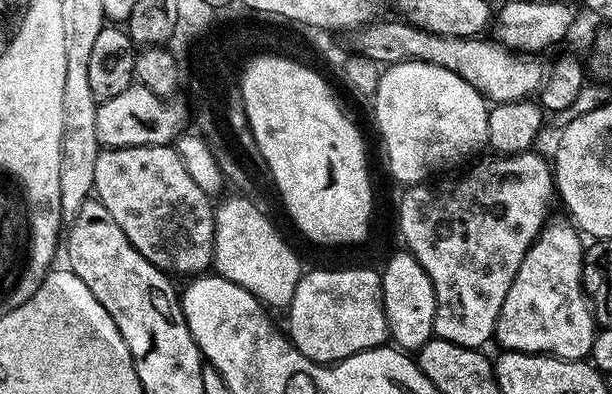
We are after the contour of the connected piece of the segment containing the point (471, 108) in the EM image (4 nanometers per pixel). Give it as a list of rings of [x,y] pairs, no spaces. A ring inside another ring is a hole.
[[[400,62],[386,66],[380,71],[371,103],[381,142],[389,157],[389,170],[397,182],[424,183],[437,176],[432,174],[449,170],[460,162],[468,163],[482,153],[481,149],[486,149],[489,140],[487,99],[471,88],[463,76],[447,68],[426,62]]]

